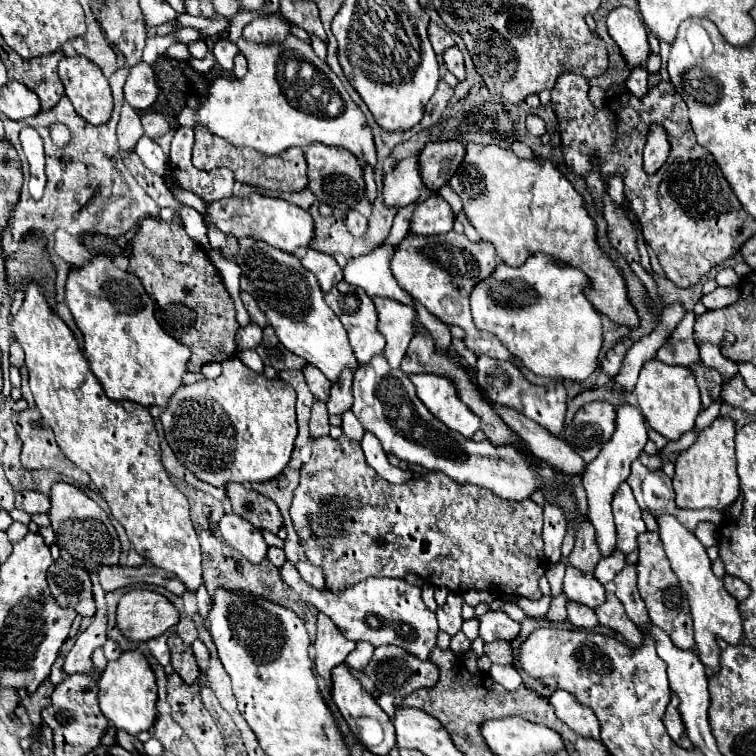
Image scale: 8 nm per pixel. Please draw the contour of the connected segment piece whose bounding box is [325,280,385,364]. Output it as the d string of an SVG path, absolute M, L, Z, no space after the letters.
M341 280L329 294L325 294L325 302L335 312L335 316L341 320L341 324L345 326L345 330L349 334L349 344L351 344L353 354L359 360L359 364L367 364L373 356L383 352L385 340L377 332L377 310L373 306L373 300L361 288L355 288L351 284L347 284L345 280Z

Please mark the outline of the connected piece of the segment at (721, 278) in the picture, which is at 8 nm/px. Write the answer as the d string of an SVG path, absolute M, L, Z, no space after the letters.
M723 268L715 276L715 282L717 282L717 286L735 286L735 284L739 284L739 276L735 274L733 268Z

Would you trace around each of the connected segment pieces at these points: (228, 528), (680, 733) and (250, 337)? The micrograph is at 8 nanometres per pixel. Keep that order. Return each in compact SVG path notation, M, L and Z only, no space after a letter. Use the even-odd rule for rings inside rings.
M225 514L219 520L219 528L227 544L239 550L251 564L259 564L267 554L267 544L261 532L249 524L247 520L239 518L237 514Z
M673 696L673 698L671 698L671 702L669 702L669 706L667 706L667 710L665 710L663 724L665 724L667 734L673 738L673 742L675 742L675 744L679 744L681 748L691 750L691 748L693 748L693 744L691 744L691 740L687 738L685 726L683 726L683 722L681 722L679 712L677 712L677 704L679 704L679 702L677 702L677 700L675 700L675 696Z
M249 324L247 328L239 328L239 330L237 330L237 336L235 336L237 352L255 350L257 344L261 342L261 338L263 338L263 330L261 330L261 326L257 326L257 324Z

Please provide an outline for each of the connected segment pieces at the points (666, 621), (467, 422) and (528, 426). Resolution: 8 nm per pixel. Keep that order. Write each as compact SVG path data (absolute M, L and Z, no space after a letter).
M643 532L639 536L639 560L637 560L637 586L641 592L641 598L645 600L649 618L657 628L669 634L673 644L679 648L689 648L693 650L693 630L691 630L691 612L689 612L689 602L687 596L681 588L681 582L677 580L675 574L671 574L669 560L663 552L661 540L657 532Z
M409 374L409 380L417 390L417 398L435 418L465 438L473 438L479 430L479 418L465 404L461 404L453 384L447 378L435 374Z
M493 404L493 406L501 414L501 418L525 440L525 444L533 452L533 456L537 456L539 460L545 460L547 464L555 466L565 476L585 472L585 462L581 460L581 456L577 456L577 452L573 452L565 444L565 440L555 438L553 434L545 432L545 428L541 428L539 424L533 424L533 420L521 416L513 408L499 406L499 404Z

